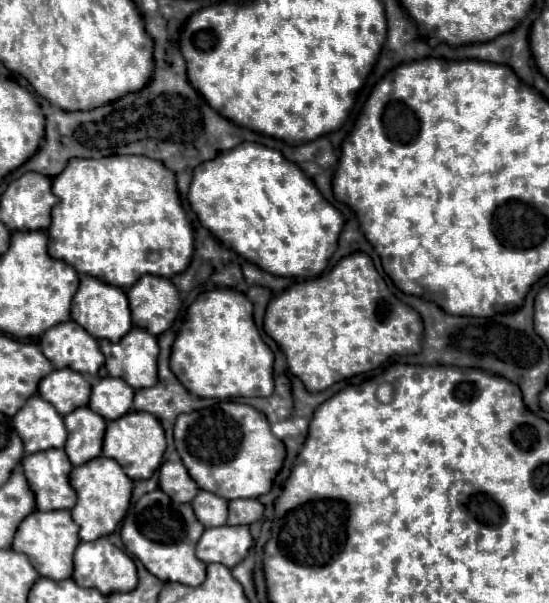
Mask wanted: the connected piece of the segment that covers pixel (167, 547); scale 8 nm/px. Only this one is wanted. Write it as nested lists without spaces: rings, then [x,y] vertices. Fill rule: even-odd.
[[[155,489],[151,493],[145,493],[135,503],[135,507],[129,509],[121,527],[121,539],[127,551],[161,581],[175,581],[197,587],[205,581],[207,569],[207,565],[195,555],[195,545],[203,531],[205,527],[199,523],[189,503],[175,503],[161,489]]]

